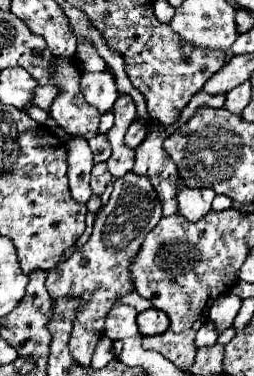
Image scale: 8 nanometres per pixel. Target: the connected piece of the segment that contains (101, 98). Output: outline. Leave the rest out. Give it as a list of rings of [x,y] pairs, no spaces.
[[[83,73],[81,75],[81,91],[85,101],[97,107],[101,113],[109,111],[117,99],[117,87],[111,73]]]

